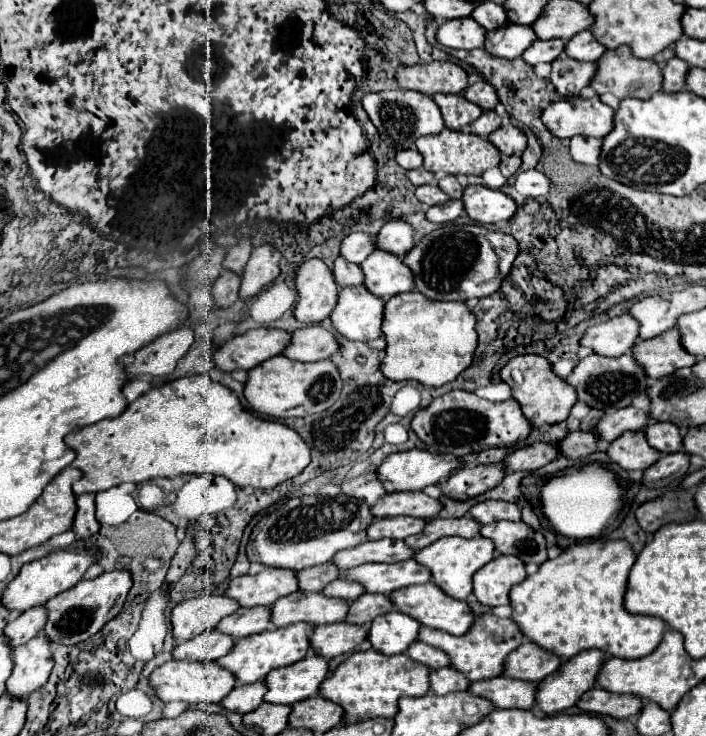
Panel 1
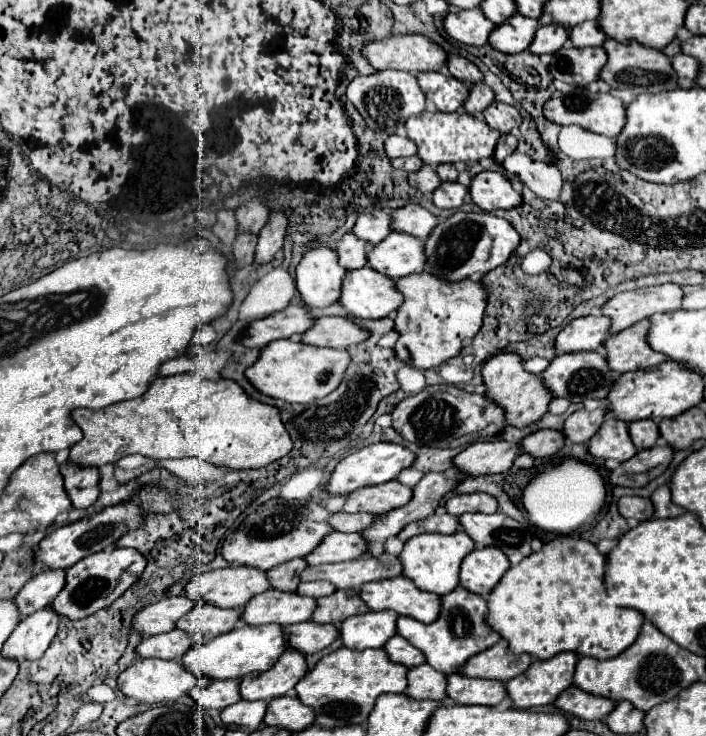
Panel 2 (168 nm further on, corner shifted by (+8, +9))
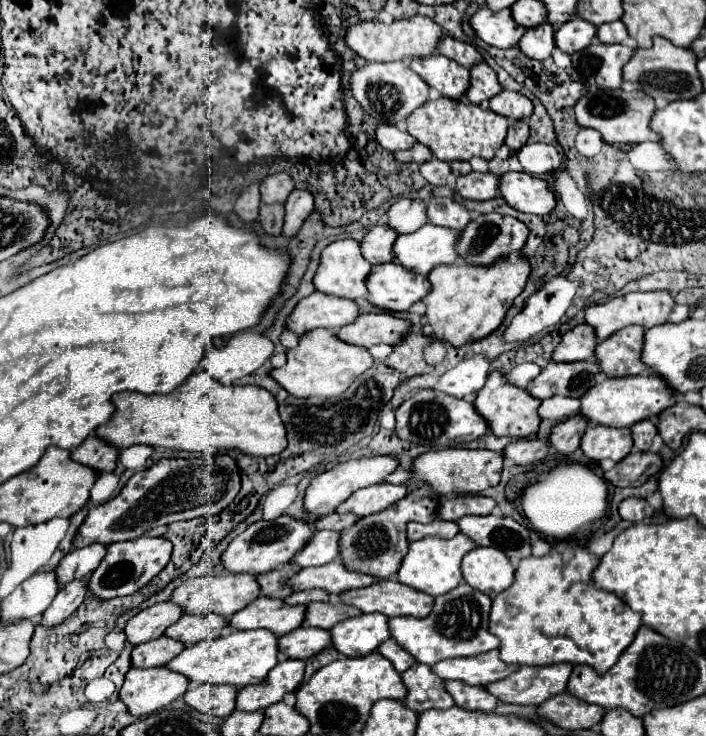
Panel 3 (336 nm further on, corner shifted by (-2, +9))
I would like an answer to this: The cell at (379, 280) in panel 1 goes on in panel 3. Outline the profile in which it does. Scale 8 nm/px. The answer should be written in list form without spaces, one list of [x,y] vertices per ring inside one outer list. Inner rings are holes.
[[[426,223],[414,233],[400,235],[394,245],[396,263],[404,265],[414,273],[428,275],[438,265],[456,263],[456,243],[460,231]]]

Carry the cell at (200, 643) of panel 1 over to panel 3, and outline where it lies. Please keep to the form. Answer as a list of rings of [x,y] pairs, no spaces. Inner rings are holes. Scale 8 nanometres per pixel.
[[[162,635],[156,641],[148,641],[144,645],[136,645],[132,649],[130,663],[132,663],[132,667],[140,667],[140,669],[160,667],[160,665],[166,665],[172,657],[176,657],[180,653],[180,649],[184,649],[182,643]]]

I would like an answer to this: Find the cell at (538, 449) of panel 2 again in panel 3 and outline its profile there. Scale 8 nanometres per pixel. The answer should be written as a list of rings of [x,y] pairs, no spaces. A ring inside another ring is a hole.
[[[516,439],[504,451],[504,457],[516,465],[532,465],[548,455],[548,441],[542,439]]]

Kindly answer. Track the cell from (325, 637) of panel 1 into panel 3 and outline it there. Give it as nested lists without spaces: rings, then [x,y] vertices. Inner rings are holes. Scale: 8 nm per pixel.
[[[298,627],[278,639],[278,649],[286,657],[306,661],[330,645],[330,633],[316,627]]]

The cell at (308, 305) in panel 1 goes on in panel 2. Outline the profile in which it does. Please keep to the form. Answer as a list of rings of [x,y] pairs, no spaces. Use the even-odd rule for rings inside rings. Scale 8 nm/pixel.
[[[316,247],[304,253],[296,267],[296,289],[306,307],[328,307],[338,301],[346,269],[338,265],[336,251]]]

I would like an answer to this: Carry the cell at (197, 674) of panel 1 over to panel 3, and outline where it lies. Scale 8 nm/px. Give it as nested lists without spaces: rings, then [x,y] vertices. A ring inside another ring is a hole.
[[[166,667],[130,669],[120,689],[120,701],[134,717],[152,715],[172,701],[182,697],[188,689],[188,679]]]

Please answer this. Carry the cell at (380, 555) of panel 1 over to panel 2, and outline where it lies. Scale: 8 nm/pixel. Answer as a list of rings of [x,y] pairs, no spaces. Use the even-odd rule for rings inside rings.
[[[332,531],[324,537],[324,541],[306,557],[310,565],[320,563],[338,563],[338,561],[352,561],[360,559],[370,553],[370,547],[362,533],[340,533]]]

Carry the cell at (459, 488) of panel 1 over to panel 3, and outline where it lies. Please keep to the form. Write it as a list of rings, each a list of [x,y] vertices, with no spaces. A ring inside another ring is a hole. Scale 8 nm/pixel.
[[[420,487],[410,491],[404,499],[396,501],[394,505],[386,507],[384,511],[368,515],[368,517],[360,517],[356,525],[340,533],[340,559],[344,567],[348,567],[348,571],[354,571],[354,573],[372,575],[376,579],[394,577],[408,551],[406,523],[410,521],[430,523],[436,515],[436,507],[438,507],[438,497],[428,487]]]

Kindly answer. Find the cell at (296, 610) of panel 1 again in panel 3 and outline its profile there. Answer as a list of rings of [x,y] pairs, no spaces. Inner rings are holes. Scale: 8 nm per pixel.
[[[256,597],[248,607],[236,611],[228,619],[230,629],[268,629],[282,637],[292,629],[298,629],[304,623],[304,607],[302,605],[286,605],[280,599]]]

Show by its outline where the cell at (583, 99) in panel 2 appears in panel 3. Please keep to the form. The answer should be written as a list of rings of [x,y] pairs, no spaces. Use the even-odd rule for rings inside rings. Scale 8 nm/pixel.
[[[622,89],[616,91],[602,91],[602,93],[586,93],[574,107],[576,121],[582,127],[592,127],[604,135],[606,143],[622,145],[622,143],[642,143],[642,141],[660,141],[650,129],[652,115],[656,111],[656,103],[652,97],[644,93],[626,93]]]

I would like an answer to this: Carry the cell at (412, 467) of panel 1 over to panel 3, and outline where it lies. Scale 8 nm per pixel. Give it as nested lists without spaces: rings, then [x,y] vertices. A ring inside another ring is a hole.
[[[362,457],[362,459],[348,459],[348,461],[342,461],[338,463],[336,467],[332,467],[330,471],[324,471],[320,475],[316,475],[306,493],[304,493],[304,511],[316,519],[316,517],[324,517],[328,513],[334,513],[334,509],[346,501],[354,491],[362,489],[362,487],[368,487],[368,485],[376,485],[376,483],[382,483],[384,477],[388,473],[392,473],[394,469],[398,467],[398,461],[394,457]]]

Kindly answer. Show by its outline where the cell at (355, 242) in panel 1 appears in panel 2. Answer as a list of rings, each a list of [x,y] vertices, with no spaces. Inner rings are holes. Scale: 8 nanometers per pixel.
[[[386,211],[360,213],[352,227],[352,235],[358,235],[358,239],[370,243],[372,247],[378,245],[388,233],[392,233],[392,229],[390,229],[390,215]]]

